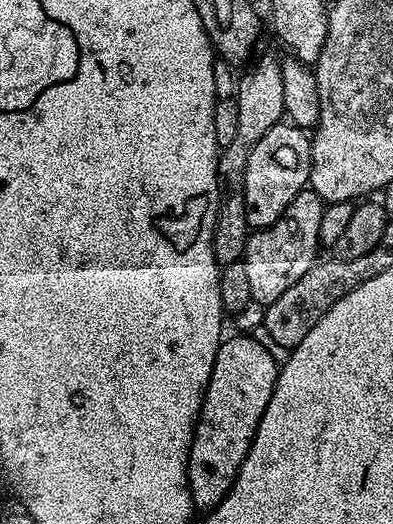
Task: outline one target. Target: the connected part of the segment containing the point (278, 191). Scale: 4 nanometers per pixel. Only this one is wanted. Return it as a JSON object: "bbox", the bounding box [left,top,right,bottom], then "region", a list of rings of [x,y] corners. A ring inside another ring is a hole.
{"bbox":[245,120,312,231],"region":[[[285,120],[278,122],[263,140],[259,140],[259,144],[255,144],[255,148],[251,148],[245,173],[245,211],[250,231],[267,228],[284,216],[287,204],[309,186],[312,159],[310,135],[302,127]]]}

